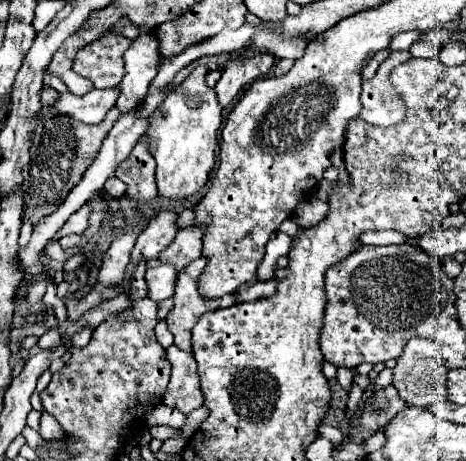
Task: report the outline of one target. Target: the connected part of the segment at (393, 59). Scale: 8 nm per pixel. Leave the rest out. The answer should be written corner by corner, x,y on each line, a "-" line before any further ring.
410,51
390,53
390,57
378,67
376,75
370,81
362,83
362,93
360,93
362,113
358,115
362,121
378,127
396,125
398,121
402,121
402,117
406,115
406,107
402,99
396,95
396,91
392,89
388,75
396,65
408,59
410,59

